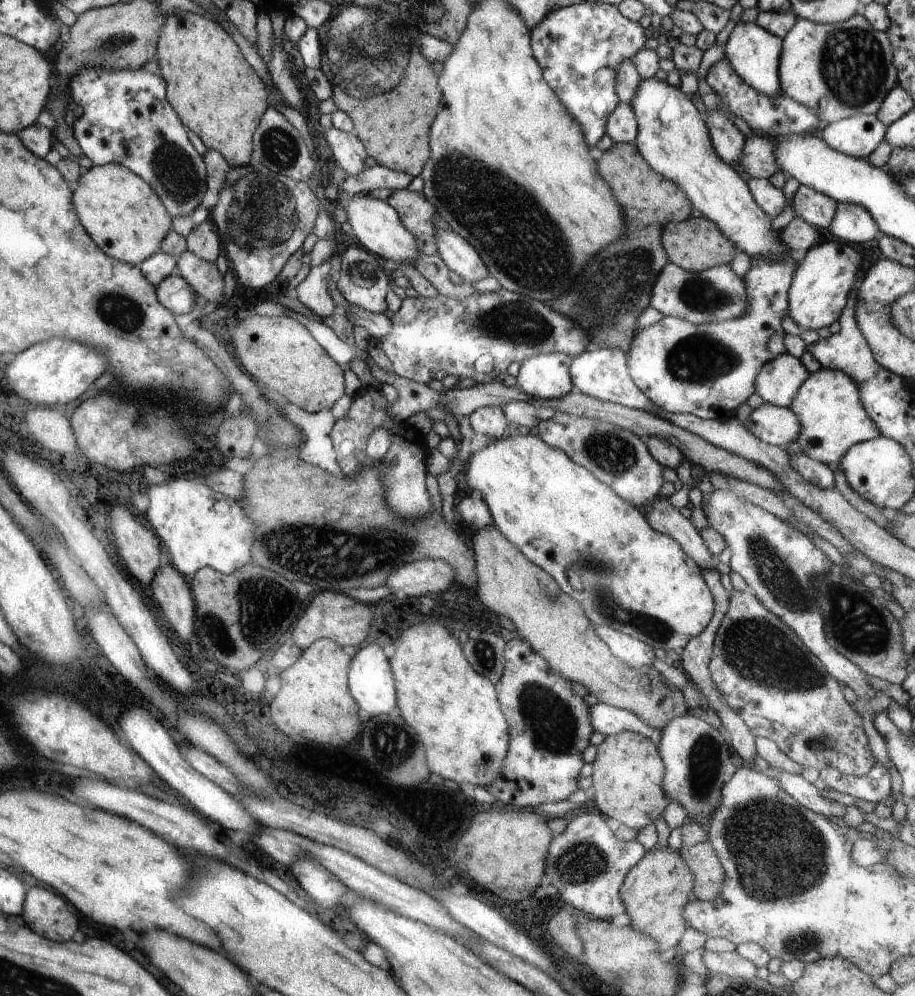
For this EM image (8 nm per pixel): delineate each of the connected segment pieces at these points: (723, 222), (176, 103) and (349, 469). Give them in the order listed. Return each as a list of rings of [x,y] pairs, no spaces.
[[[643,47],[631,58],[641,76],[636,94],[631,100],[631,107],[637,120],[637,135],[633,143],[641,152],[642,158],[665,179],[678,183],[690,199],[692,206],[716,223],[717,227],[737,246],[738,252],[744,251],[750,257],[770,257],[771,259],[792,257],[795,259],[779,238],[780,230],[776,231],[771,228],[771,218],[758,206],[744,176],[740,176],[716,154],[707,124],[694,102],[682,92],[681,87],[674,87],[666,80],[655,76],[659,68],[659,60],[656,49]]]
[[[176,9],[168,14],[159,34],[158,51],[154,58],[160,66],[160,76],[167,83],[167,100],[179,113],[182,124],[192,130],[209,150],[219,152],[232,167],[245,167],[254,160],[254,134],[268,108],[265,82],[243,55],[234,37],[208,16]]]
[[[362,386],[353,397],[348,415],[337,420],[330,432],[335,457],[344,475],[353,475],[358,469],[368,466],[366,447],[369,436],[382,424],[382,410],[386,410],[388,401],[380,396],[379,387]]]

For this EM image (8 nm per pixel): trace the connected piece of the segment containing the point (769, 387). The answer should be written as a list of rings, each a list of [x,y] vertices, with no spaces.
[[[786,352],[777,356],[775,359],[768,361],[757,372],[755,392],[764,399],[764,403],[789,408],[796,396],[797,390],[800,388],[800,385],[808,377],[809,372],[802,364],[802,361]]]

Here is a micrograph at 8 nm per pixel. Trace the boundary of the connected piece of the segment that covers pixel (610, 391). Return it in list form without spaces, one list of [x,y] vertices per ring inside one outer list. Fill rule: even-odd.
[[[598,347],[584,351],[570,364],[570,374],[574,388],[582,394],[601,400],[602,402],[618,403],[622,406],[646,411],[656,417],[659,413],[651,400],[636,386],[631,377],[627,354],[618,347]]]

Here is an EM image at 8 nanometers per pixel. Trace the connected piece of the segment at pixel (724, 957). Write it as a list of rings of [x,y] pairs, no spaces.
[[[706,950],[705,954],[706,966],[712,972],[716,972],[716,974],[738,976],[738,978],[752,978],[756,976],[757,966],[743,956],[740,956],[736,951],[728,953]]]

